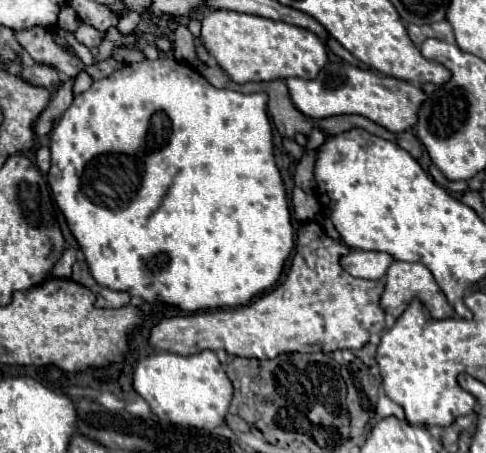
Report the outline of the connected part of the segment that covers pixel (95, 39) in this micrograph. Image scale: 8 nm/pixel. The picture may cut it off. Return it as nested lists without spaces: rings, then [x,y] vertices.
[[[80,20],[80,24],[78,24],[74,36],[76,36],[76,40],[78,40],[80,44],[84,44],[84,46],[88,46],[88,48],[100,46],[102,40],[104,40],[104,34],[102,34],[100,30],[96,30],[94,26],[88,26],[88,24],[82,22],[82,20]]]

